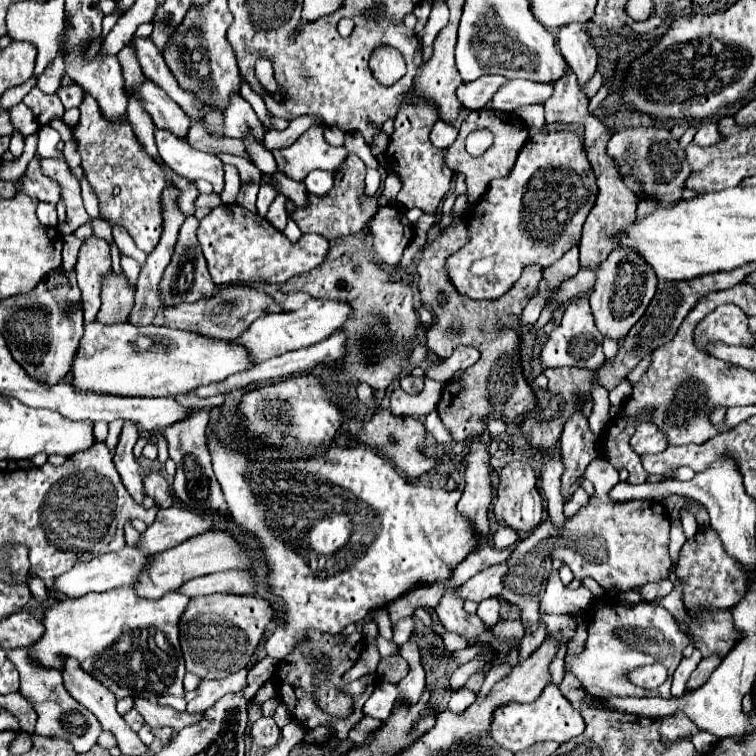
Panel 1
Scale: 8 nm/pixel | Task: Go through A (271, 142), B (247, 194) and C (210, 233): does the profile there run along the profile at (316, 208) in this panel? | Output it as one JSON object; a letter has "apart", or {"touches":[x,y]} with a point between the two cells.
{"A":"apart","B":"apart","C":{"touches":[318,234]}}

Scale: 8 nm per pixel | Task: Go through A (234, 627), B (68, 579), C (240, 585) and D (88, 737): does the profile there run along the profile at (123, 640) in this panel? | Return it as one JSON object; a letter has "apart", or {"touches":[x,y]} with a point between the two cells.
{"A":{"touches":[178,635]},"B":{"touches":[91,592]},"C":{"touches":[183,594]},"D":{"touches":[39,664]}}

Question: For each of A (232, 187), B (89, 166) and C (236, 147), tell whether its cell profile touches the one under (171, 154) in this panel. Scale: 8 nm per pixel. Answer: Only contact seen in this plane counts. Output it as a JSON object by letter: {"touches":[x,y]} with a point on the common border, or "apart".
{"A":{"touches":[223,179]},"B":{"touches":[174,171]},"C":{"touches":[198,149]}}

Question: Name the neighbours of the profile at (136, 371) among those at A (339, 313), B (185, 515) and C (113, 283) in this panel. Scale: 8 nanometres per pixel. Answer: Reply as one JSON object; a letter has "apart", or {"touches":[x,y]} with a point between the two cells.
{"A":{"touches":[245,349]},"B":"apart","C":{"touches":[110,323]}}

